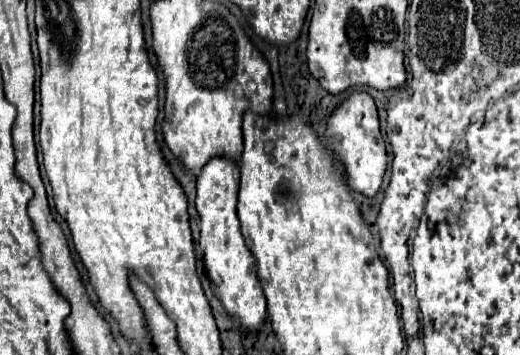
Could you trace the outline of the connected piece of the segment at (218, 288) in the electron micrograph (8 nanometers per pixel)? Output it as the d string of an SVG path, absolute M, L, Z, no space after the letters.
M211 159L197 177L197 211L201 217L199 247L207 275L213 283L215 297L223 303L227 313L251 333L257 333L265 321L265 295L257 281L253 257L243 241L237 217L237 191L239 191L239 165L229 159Z

